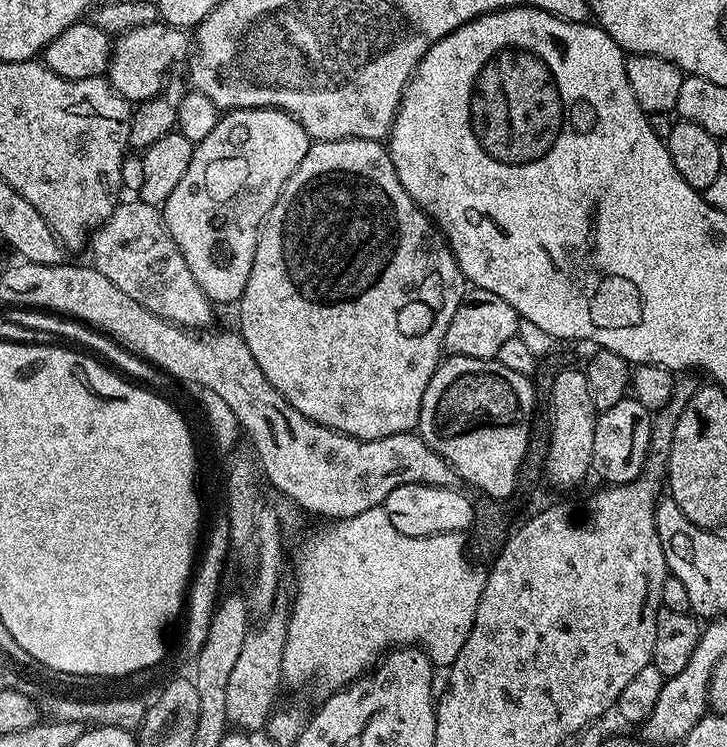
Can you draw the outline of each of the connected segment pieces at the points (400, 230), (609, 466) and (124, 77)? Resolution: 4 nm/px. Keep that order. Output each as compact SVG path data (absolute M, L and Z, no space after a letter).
M358 138L357 140L318 140L309 147L306 158L290 174L278 202L270 210L260 228L258 246L254 250L254 266L250 266L250 282L238 302L240 325L238 331L244 344L250 346L258 370L266 374L266 382L306 418L322 426L344 432L359 440L377 440L390 434L411 432L420 423L422 394L430 386L430 378L440 364L444 352L444 335L454 310L464 301L466 281L451 248L440 229L431 218L416 205L414 198L406 194L406 186L398 182L398 170L390 158L387 147L381 141Z
M625 398L618 402L618 406L610 406L610 410L599 413L594 426L594 454L592 455L592 472L604 479L605 485L628 484L640 477L644 465L648 463L648 447L650 446L650 434L652 433L653 413L642 406L635 398Z
M163 22L138 26L123 33L113 43L106 79L123 100L141 102L158 95L172 72L171 68L175 64L183 65L189 56L190 36L185 29Z

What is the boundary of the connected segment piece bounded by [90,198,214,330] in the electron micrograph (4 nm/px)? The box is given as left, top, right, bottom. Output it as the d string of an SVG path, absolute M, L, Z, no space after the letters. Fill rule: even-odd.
M139 198L117 204L114 214L90 236L91 263L118 290L130 294L138 306L146 306L158 318L169 320L189 330L204 330L212 320L214 305L207 294L194 282L186 258L170 238L161 209ZM152 272L160 272L160 280L152 280Z

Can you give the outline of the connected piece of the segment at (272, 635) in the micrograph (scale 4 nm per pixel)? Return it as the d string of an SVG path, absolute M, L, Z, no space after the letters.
M287 607L279 608L267 613L261 619L264 621L249 631L246 642L242 642L242 651L234 661L234 670L230 670L230 682L226 685L226 714L233 729L263 729L277 707L276 695L282 689L282 650L286 644L289 613Z

